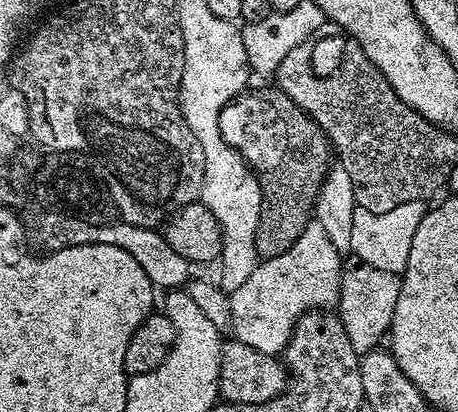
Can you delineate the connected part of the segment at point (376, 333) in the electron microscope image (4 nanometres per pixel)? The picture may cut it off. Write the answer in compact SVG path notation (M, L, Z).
M358 261L352 262L352 267L349 267L349 265L344 266L342 268L342 275L340 277L340 293L339 293L339 299L337 302L337 311L338 311L338 317L339 320L343 322L345 325L345 333L349 337L349 345L353 345L353 349L356 353L358 353L359 356L365 356L370 351L376 350L380 346L379 343L388 338L389 332L391 330L391 322L393 321L393 309L397 309L397 297L401 293L401 278L399 275L394 275L393 273L389 273L385 269L373 269L373 265L369 265L368 263L361 263Z

